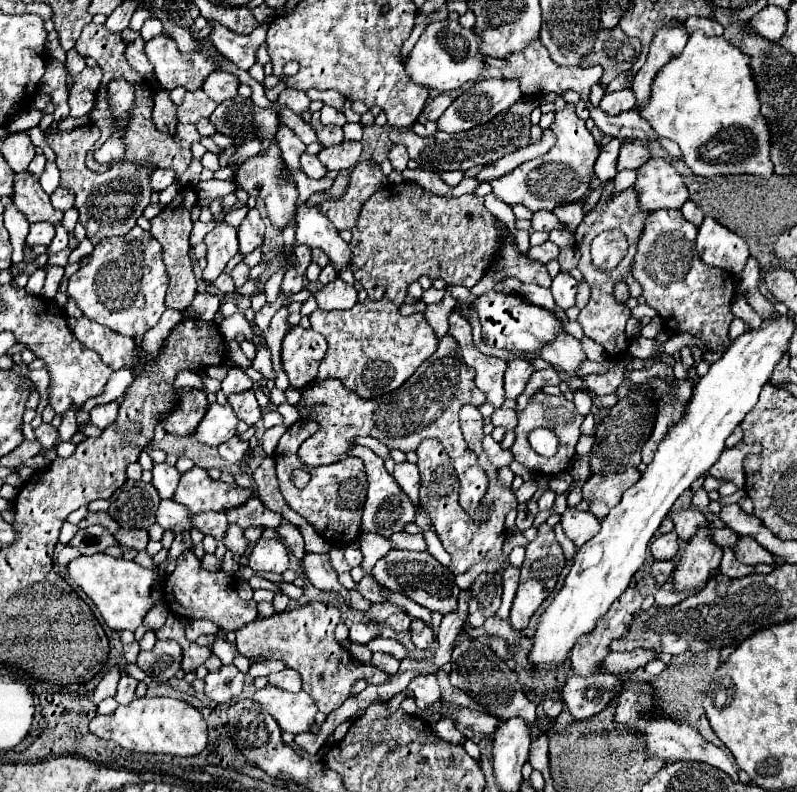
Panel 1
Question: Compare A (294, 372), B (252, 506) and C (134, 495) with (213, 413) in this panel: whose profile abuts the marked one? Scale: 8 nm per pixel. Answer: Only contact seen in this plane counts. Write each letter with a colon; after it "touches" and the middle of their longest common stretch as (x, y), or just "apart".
A: apart
B: apart
C: apart

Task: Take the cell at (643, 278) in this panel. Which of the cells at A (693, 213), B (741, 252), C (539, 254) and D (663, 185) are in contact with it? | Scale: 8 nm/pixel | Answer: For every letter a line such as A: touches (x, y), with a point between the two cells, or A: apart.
A: touches (687, 219)
B: touches (705, 262)
C: apart
D: touches (665, 208)

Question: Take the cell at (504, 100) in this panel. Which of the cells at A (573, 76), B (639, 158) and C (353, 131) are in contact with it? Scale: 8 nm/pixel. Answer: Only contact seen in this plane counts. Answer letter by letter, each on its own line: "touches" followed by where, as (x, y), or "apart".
A: touches (519, 84)
B: apart
C: apart

